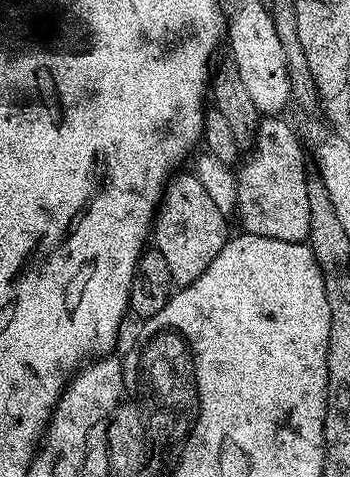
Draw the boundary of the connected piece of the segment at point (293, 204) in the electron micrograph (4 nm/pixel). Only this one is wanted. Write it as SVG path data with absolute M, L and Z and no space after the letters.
M265 117L257 124L257 138L254 139L249 164L242 171L236 172L237 177L237 209L235 219L242 223L244 230L250 235L258 235L259 237L271 237L279 241L291 241L292 243L304 243L309 237L309 226L311 225L311 197L307 197L307 185L309 184L310 172L305 172L305 151L301 148L301 139L293 132L293 127L287 120L281 119L285 117Z

